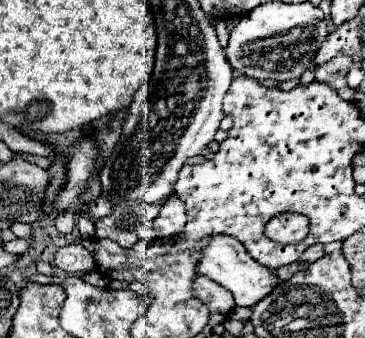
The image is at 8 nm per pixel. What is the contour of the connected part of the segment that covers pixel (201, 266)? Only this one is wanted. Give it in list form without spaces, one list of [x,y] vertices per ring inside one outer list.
[[[210,236],[202,240],[202,244],[202,260],[196,266],[196,272],[230,290],[236,306],[254,306],[280,284],[280,278],[270,268],[264,268],[256,260],[252,260],[238,240],[230,236]]]

